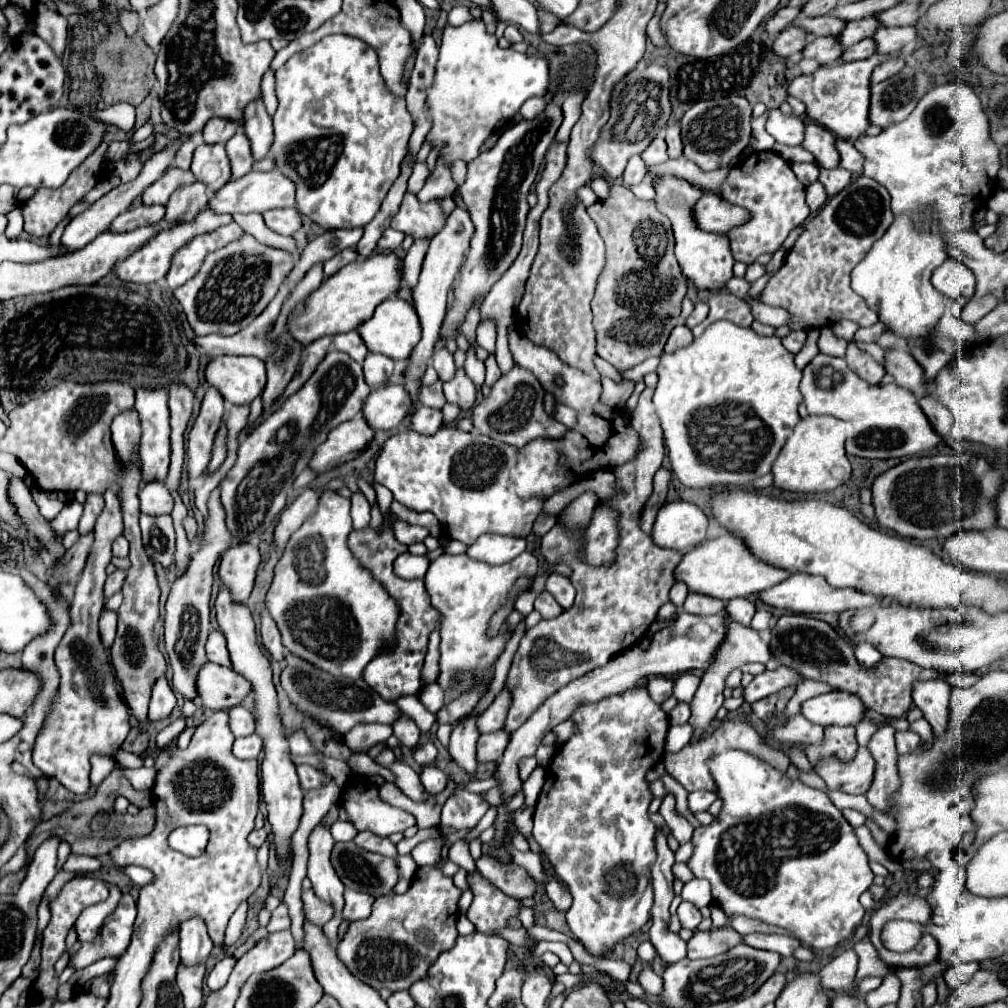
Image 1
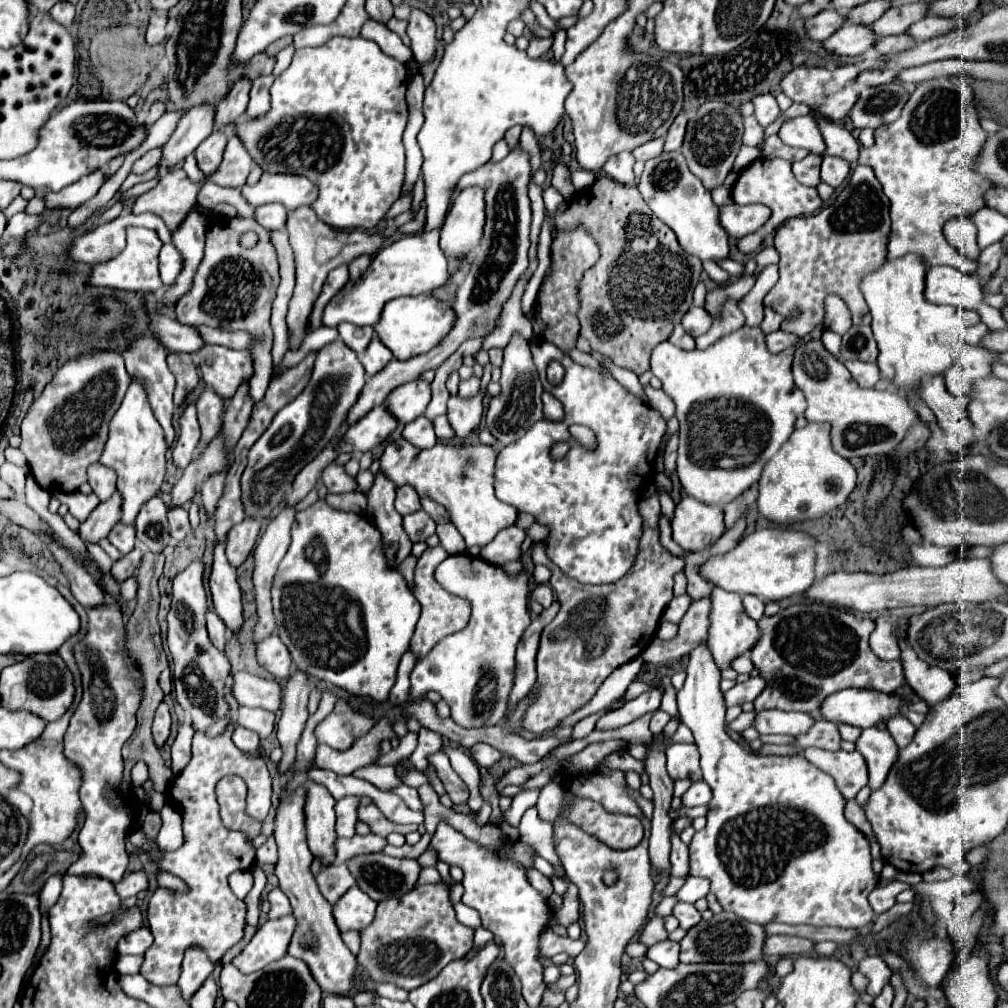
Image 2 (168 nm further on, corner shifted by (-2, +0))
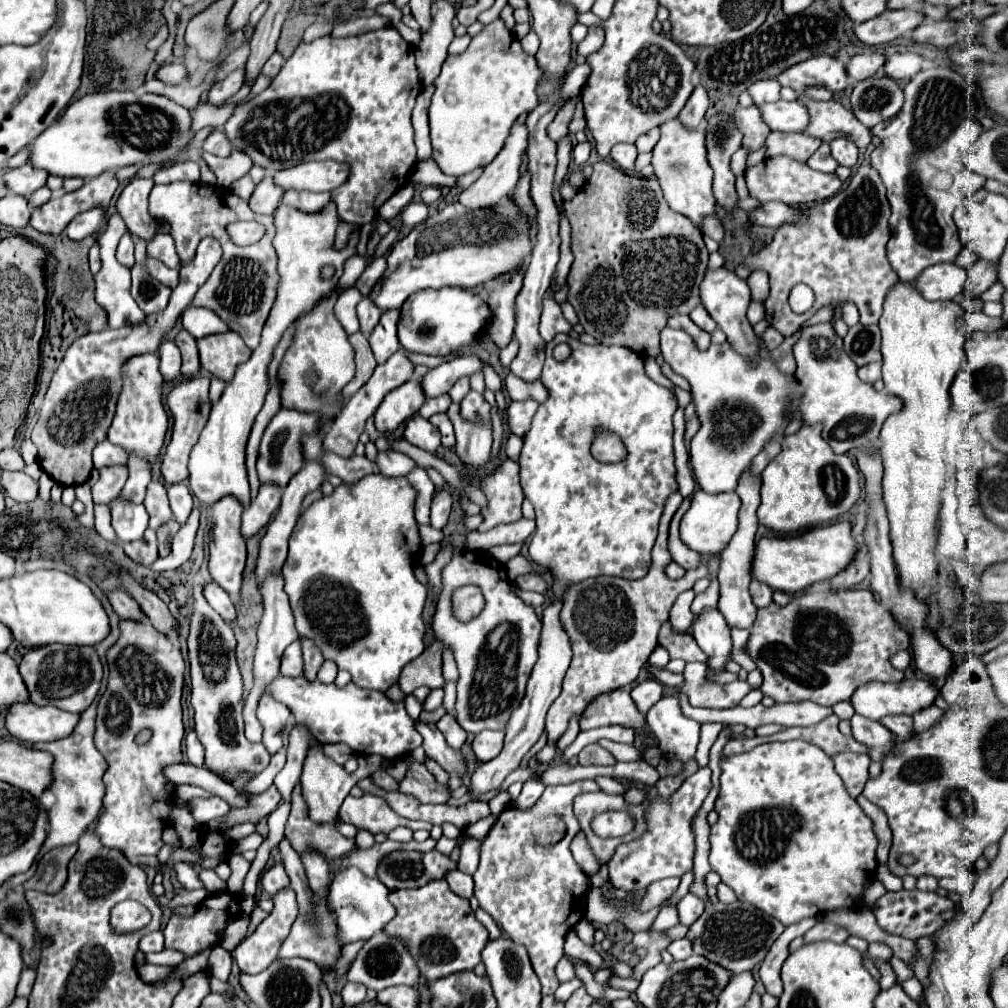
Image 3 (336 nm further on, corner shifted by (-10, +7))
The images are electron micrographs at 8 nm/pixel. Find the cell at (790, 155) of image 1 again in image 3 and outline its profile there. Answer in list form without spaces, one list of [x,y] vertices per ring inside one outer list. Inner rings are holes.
[[[772,131],[766,139],[766,155],[774,157],[774,155],[788,155],[796,161],[806,163],[808,157],[822,145],[820,139],[800,133],[800,135],[792,135],[792,133],[780,133],[780,131]]]

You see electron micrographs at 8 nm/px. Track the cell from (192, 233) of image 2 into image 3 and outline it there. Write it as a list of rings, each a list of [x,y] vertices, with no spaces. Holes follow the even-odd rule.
[[[204,237],[192,261],[180,267],[180,283],[172,289],[168,307],[160,315],[148,315],[152,327],[122,327],[106,329],[100,333],[88,333],[78,337],[66,351],[60,367],[52,375],[48,393],[40,407],[40,417],[32,429],[30,439],[38,447],[40,467],[62,485],[80,485],[88,481],[92,465],[92,449],[106,439],[108,427],[114,417],[114,409],[122,391],[122,365],[138,355],[156,351],[160,339],[168,335],[176,319],[190,305],[198,287],[210,277],[212,269],[220,261],[222,247],[216,239]]]

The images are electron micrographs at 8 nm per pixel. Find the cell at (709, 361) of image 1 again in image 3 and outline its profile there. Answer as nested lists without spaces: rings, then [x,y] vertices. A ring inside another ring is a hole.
[[[666,327],[660,335],[664,361],[672,367],[674,373],[684,377],[690,383],[692,401],[696,407],[696,415],[700,419],[700,429],[692,437],[688,445],[690,465],[696,479],[696,485],[706,493],[730,493],[736,491],[742,473],[748,469],[750,461],[770,443],[774,437],[780,437],[788,427],[788,413],[794,417],[800,415],[800,397],[804,395],[802,383],[796,375],[786,375],[776,367],[776,361],[770,355],[770,349],[764,347],[764,341],[758,339],[758,355],[754,359],[746,359],[740,355],[728,341],[724,345],[710,345],[706,351],[700,351],[694,339],[686,331]]]

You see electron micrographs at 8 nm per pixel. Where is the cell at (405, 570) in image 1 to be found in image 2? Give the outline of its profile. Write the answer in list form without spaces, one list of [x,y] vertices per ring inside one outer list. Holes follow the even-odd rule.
[[[324,500],[296,514],[292,544],[274,576],[272,606],[278,622],[278,636],[300,670],[348,694],[368,696],[376,702],[388,698],[396,682],[400,658],[410,648],[410,638],[420,618],[420,604],[414,594],[408,590],[404,578],[388,566],[382,534],[376,526],[372,526],[366,516],[336,510]]]

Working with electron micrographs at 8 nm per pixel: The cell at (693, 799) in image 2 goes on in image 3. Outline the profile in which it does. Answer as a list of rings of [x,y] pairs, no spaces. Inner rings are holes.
[[[708,767],[698,769],[694,775],[684,779],[680,789],[672,795],[670,801],[654,801],[650,803],[648,811],[648,831],[630,843],[622,843],[614,857],[608,863],[610,883],[616,889],[636,891],[648,887],[650,883],[666,877],[682,877],[686,871],[692,869],[694,859],[694,835],[690,829],[690,821],[700,809],[702,801],[708,797],[712,789],[712,771]]]

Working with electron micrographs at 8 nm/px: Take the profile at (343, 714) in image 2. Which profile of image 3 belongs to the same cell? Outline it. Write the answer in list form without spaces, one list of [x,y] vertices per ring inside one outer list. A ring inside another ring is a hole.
[[[276,677],[270,685],[266,685],[264,689],[268,695],[272,695],[276,701],[284,703],[292,715],[296,717],[296,723],[304,723],[310,727],[312,735],[322,743],[346,743],[354,753],[360,755],[380,755],[384,759],[398,759],[410,751],[414,751],[418,745],[422,745],[420,733],[414,727],[414,721],[408,717],[404,703],[392,703],[382,691],[370,691],[370,689],[362,689],[354,683],[348,683],[346,687],[336,687],[336,685],[324,685],[320,681],[308,683],[302,677]]]

